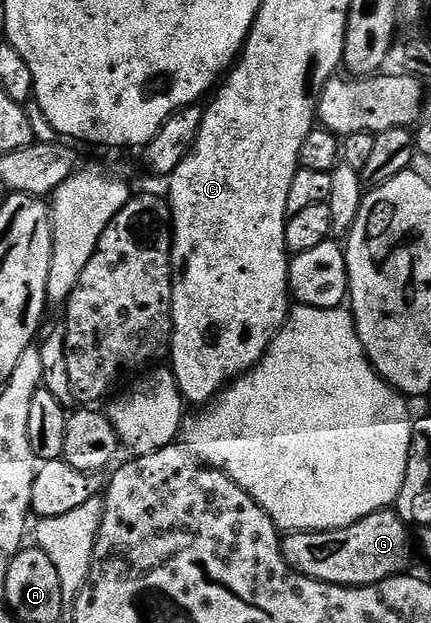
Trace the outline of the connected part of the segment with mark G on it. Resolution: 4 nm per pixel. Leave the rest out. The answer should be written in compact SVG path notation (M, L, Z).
M392 508L381 509L342 529L325 533L285 533L281 550L285 562L297 573L328 585L377 585L392 577L402 576L413 561L410 526Z

